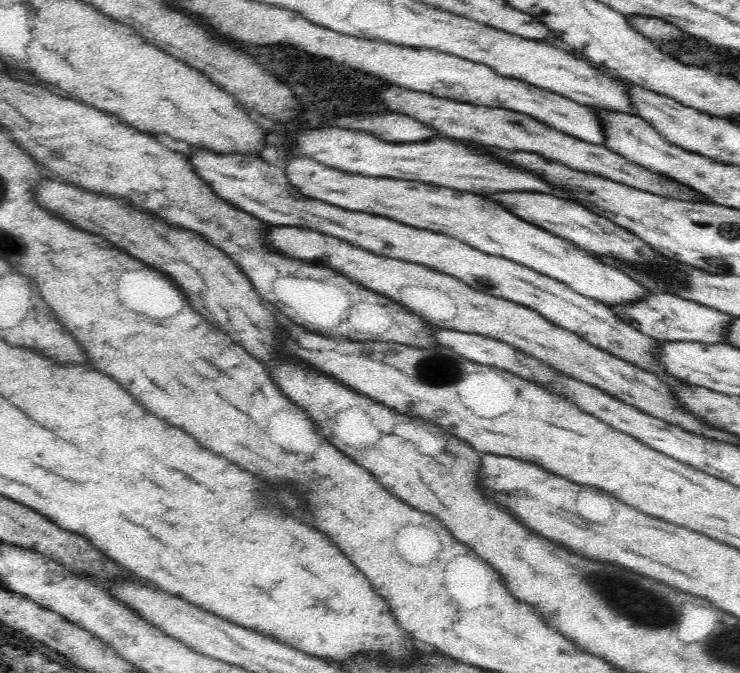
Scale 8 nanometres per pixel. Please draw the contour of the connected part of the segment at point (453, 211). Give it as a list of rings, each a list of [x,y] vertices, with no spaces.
[[[294,156],[294,160],[288,160],[286,174],[292,180],[292,184],[310,198],[344,206],[348,210],[388,216],[408,226],[448,234],[484,254],[504,256],[516,264],[522,264],[548,278],[563,282],[578,294],[609,307],[630,306],[640,300],[646,300],[652,293],[644,283],[632,278],[632,275],[600,262],[596,256],[570,244],[568,240],[558,238],[538,226],[532,226],[508,210],[504,214],[504,208],[500,208],[500,204],[496,204],[492,198],[490,198],[490,218],[488,218],[488,214],[482,210],[484,196],[448,190],[440,186],[426,186],[424,182],[402,182],[392,178],[364,178],[356,174],[344,174],[328,166],[324,168],[320,162],[312,160],[310,156]]]

